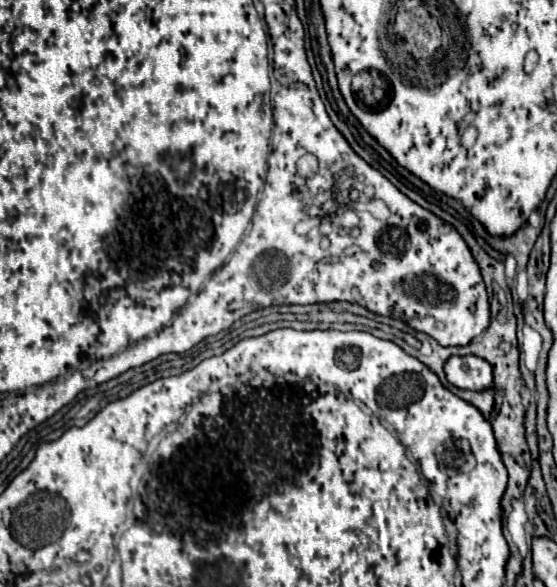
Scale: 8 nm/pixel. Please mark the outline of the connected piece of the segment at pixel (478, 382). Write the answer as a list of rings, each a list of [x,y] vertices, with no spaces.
[[[452,356],[444,362],[444,372],[456,388],[484,390],[492,386],[492,366],[476,356]]]

